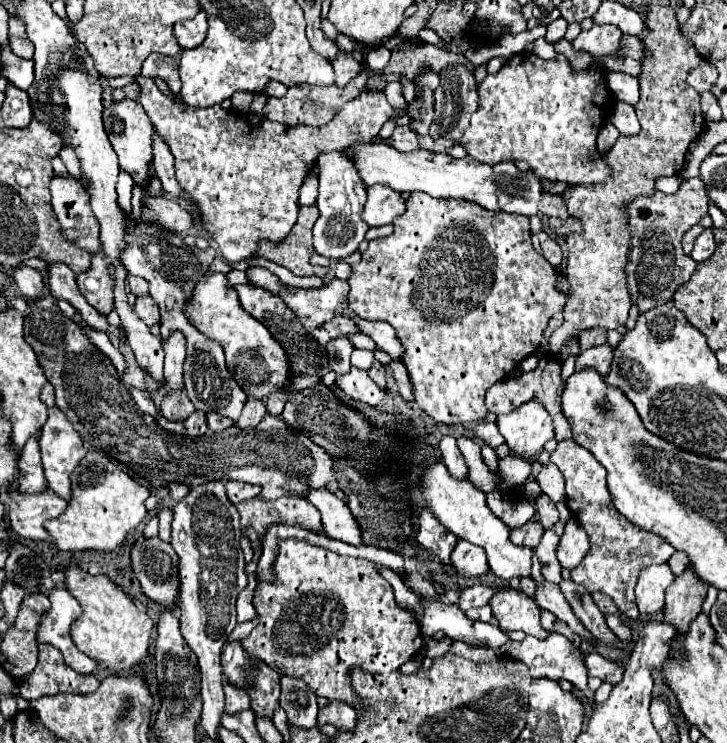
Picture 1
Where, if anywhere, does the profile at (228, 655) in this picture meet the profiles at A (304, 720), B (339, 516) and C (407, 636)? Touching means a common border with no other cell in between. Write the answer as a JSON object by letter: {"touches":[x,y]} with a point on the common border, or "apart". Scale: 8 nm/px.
{"A":{"touches":[279,689]},"B":"apart","C":{"touches":[258,659]}}

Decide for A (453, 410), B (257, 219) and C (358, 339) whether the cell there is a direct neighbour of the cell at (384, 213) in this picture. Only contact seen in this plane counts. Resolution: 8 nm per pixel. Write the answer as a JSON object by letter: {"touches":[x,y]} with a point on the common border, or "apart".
{"A":{"touches":[401,213]},"B":"apart","C":"apart"}

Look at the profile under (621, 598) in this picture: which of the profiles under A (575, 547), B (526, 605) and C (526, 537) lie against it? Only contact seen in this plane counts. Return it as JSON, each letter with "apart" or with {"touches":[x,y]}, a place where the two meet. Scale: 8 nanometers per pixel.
{"A":{"touches":[588,540]},"B":"apart","C":"apart"}

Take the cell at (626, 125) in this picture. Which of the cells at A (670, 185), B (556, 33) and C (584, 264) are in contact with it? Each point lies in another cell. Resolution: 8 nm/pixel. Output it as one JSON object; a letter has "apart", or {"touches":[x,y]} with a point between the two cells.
{"A":"apart","B":"apart","C":{"touches":[638,123]}}

